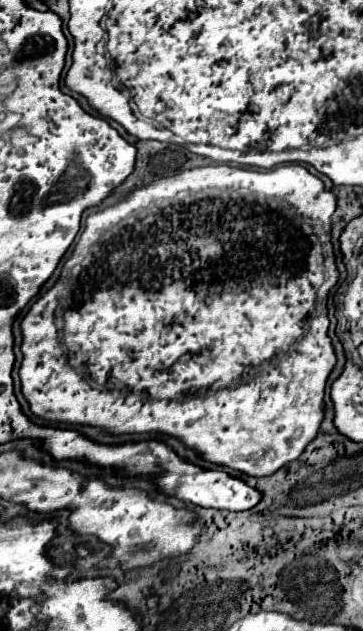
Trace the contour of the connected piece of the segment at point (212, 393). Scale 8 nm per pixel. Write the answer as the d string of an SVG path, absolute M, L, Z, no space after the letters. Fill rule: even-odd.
M212 161L205 167L179 170L170 179L164 177L146 187L134 189L124 201L88 216L80 241L74 247L72 257L64 263L58 281L30 307L30 311L20 323L22 329L20 351L24 355L20 367L22 395L36 417L70 423L70 425L90 425L106 431L108 435L164 433L176 437L188 449L194 449L202 461L230 467L250 477L266 477L276 473L286 463L296 461L304 453L308 443L316 439L320 431L320 423L324 421L326 381L336 365L336 351L332 339L328 337L330 321L328 321L326 307L328 294L339 280L331 243L331 219L336 211L336 195L332 191L326 191L324 183L318 177L314 177L308 169L296 163L280 165L270 171L259 171L259 167L242 167L234 164L237 163L218 164ZM248 189L256 191L256 195L252 195ZM272 210L279 211L282 217L272 217ZM56 307L62 307L64 327L60 333L54 325Z

